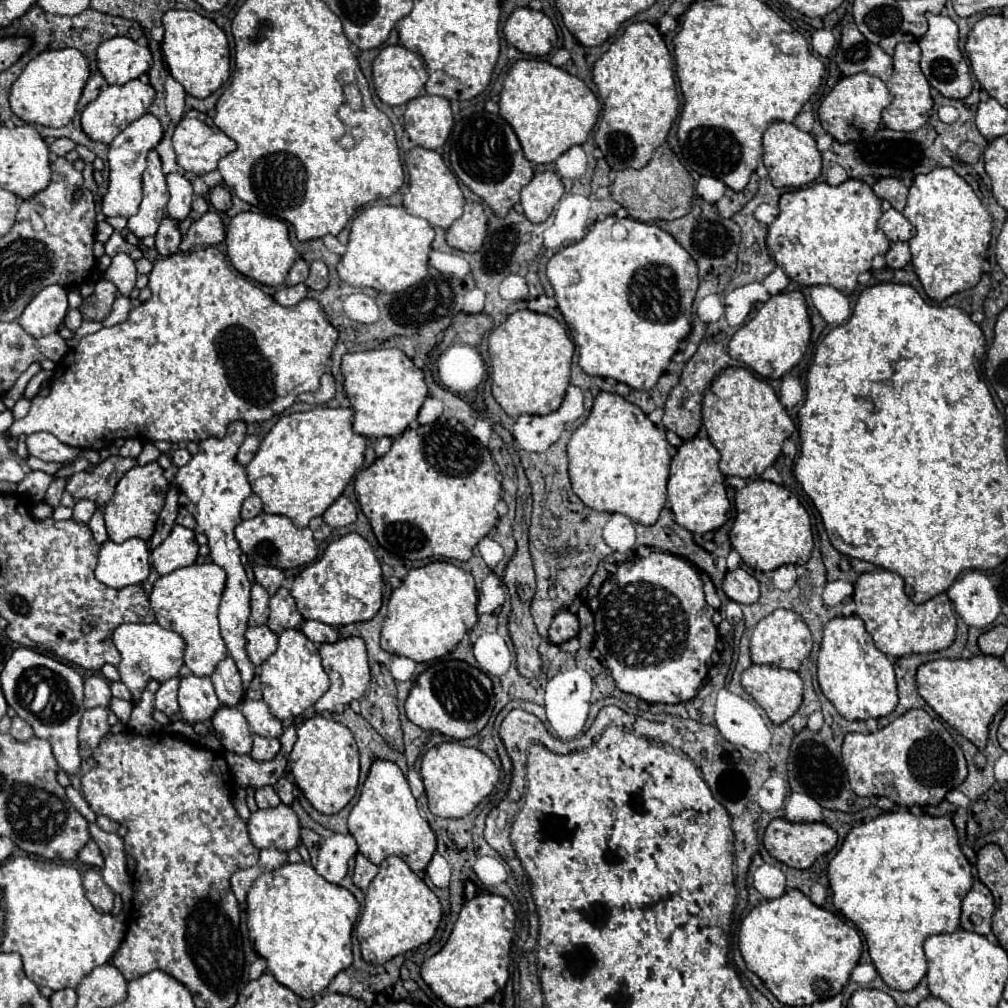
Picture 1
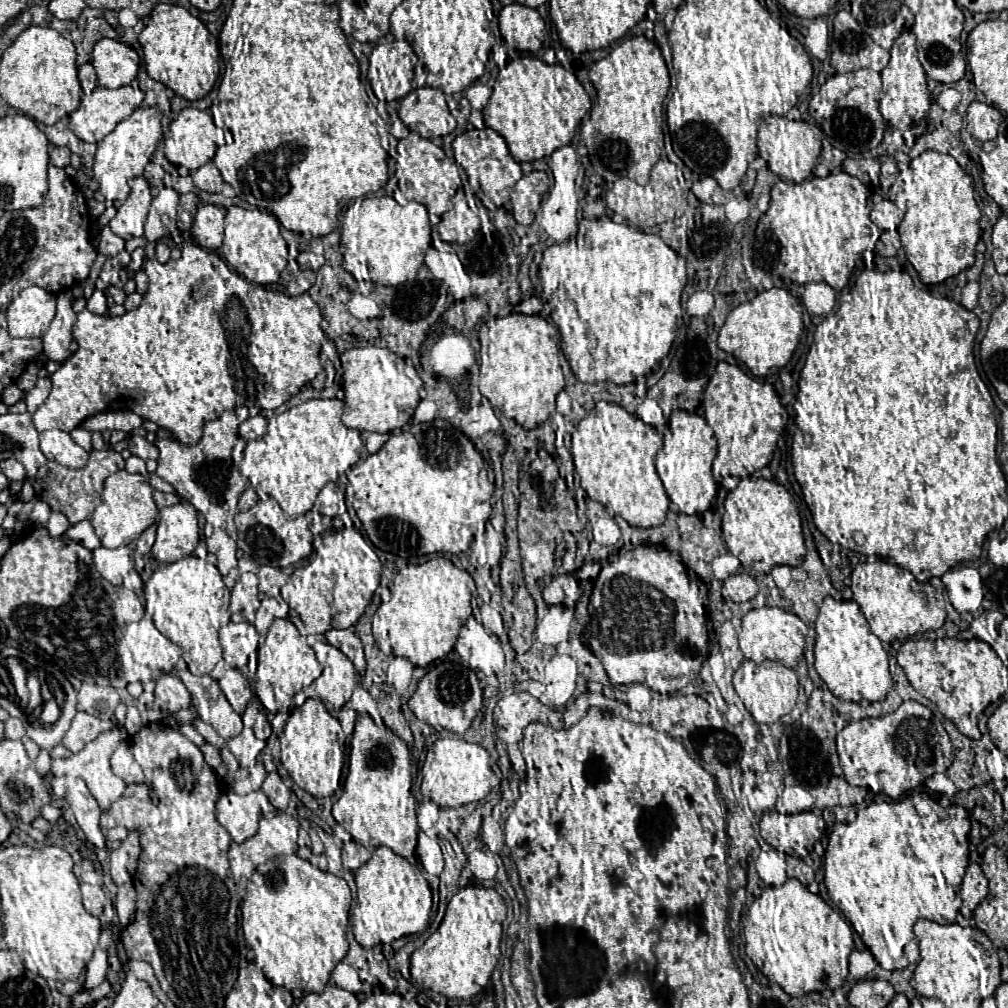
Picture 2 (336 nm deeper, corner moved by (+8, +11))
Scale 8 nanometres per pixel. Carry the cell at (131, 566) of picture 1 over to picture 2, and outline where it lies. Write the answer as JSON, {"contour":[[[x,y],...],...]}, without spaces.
{"contour":[[[130,546],[120,548],[96,548],[94,550],[94,566],[112,584],[122,584],[124,576],[134,568],[134,550]]]}

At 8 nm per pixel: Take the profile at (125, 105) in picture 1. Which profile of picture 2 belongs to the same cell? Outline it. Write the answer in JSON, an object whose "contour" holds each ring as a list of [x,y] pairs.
{"contour":[[[130,82],[128,86],[120,86],[116,90],[110,90],[110,88],[102,88],[102,86],[96,86],[94,88],[94,94],[90,96],[84,96],[82,102],[80,102],[80,108],[76,112],[70,114],[70,126],[74,130],[74,134],[84,140],[84,142],[100,142],[106,134],[110,134],[118,122],[126,120],[134,108],[138,108],[144,100],[144,92],[140,90],[138,82]]]}

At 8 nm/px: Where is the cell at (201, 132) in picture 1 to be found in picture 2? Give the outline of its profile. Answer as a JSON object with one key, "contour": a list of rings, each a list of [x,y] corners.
{"contour":[[[198,108],[180,110],[164,140],[166,158],[176,166],[198,170],[198,166],[204,166],[214,158],[214,152],[216,126],[210,111]]]}

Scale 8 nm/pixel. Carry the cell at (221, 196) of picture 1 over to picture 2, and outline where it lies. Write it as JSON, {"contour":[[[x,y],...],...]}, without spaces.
{"contour":[[[212,162],[204,164],[202,168],[198,168],[192,174],[192,178],[194,178],[194,184],[196,184],[198,190],[204,190],[204,192],[222,192],[224,180],[222,180],[218,168]]]}

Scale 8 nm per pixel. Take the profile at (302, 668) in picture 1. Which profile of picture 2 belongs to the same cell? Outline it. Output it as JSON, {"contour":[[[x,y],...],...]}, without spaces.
{"contour":[[[274,620],[266,640],[258,648],[258,672],[254,692],[272,714],[288,712],[296,692],[308,688],[322,674],[322,666],[316,660],[314,650],[308,646],[306,636],[302,636],[290,620]]]}

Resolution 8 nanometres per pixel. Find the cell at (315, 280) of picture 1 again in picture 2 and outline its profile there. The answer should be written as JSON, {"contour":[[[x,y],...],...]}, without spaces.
{"contour":[[[302,252],[298,258],[296,258],[298,266],[302,270],[318,270],[322,264],[324,264],[324,256],[318,256],[314,252]]]}

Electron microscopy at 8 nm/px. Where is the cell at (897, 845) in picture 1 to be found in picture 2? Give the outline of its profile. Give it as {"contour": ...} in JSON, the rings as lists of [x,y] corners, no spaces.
{"contour":[[[925,792],[910,793],[902,800],[874,802],[858,810],[854,822],[838,822],[824,854],[824,884],[834,906],[850,920],[862,942],[884,970],[918,964],[920,951],[912,926],[918,918],[952,924],[960,900],[960,884],[969,865],[970,814],[962,806],[941,806]]]}

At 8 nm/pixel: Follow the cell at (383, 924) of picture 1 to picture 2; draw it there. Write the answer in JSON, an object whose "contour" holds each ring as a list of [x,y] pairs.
{"contour":[[[380,846],[374,850],[372,858],[354,872],[354,876],[358,896],[356,908],[352,910],[352,932],[360,946],[372,950],[378,944],[390,944],[402,936],[422,932],[428,926],[432,892],[424,876],[406,858]]]}

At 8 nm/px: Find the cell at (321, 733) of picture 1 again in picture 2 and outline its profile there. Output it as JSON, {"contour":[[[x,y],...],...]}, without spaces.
{"contour":[[[310,698],[302,706],[294,708],[284,732],[280,734],[280,748],[282,748],[282,764],[288,770],[288,776],[314,798],[334,796],[340,788],[340,776],[344,766],[344,732],[340,722],[330,716],[330,712],[322,706],[320,700]]]}

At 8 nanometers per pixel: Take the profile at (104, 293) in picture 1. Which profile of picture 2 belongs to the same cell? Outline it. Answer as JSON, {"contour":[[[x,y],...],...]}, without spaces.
{"contour":[[[109,257],[103,265],[102,272],[98,276],[98,288],[106,290],[108,286],[117,284],[120,280],[121,266],[111,257]]]}

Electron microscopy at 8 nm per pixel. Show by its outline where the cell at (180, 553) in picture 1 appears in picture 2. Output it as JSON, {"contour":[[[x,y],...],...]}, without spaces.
{"contour":[[[186,502],[162,508],[156,532],[152,554],[158,562],[170,564],[192,554],[200,540],[198,510]]]}

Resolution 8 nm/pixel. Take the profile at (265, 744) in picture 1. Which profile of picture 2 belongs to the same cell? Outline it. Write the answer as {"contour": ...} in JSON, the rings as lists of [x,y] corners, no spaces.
{"contour":[[[244,728],[238,736],[228,740],[228,748],[230,752],[236,756],[236,760],[240,762],[240,766],[248,766],[258,754],[260,750],[266,746],[264,740],[258,740],[252,732],[252,728]]]}

